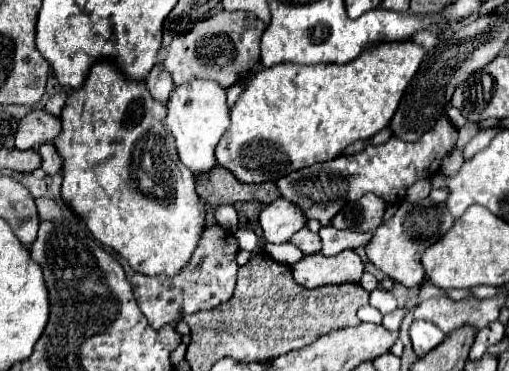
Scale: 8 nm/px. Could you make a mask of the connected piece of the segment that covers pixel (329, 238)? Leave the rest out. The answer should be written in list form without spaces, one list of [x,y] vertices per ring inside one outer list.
[[[322,227],[318,231],[322,239],[322,255],[338,255],[344,249],[356,249],[360,245],[366,245],[372,235],[356,235],[354,231],[340,231],[336,227]]]

